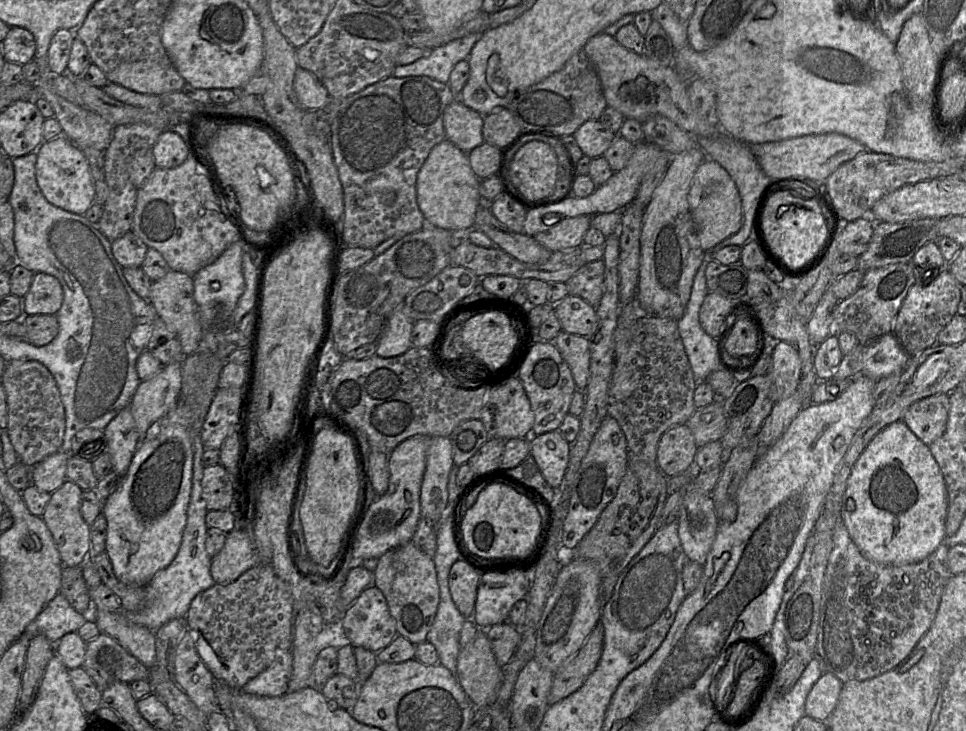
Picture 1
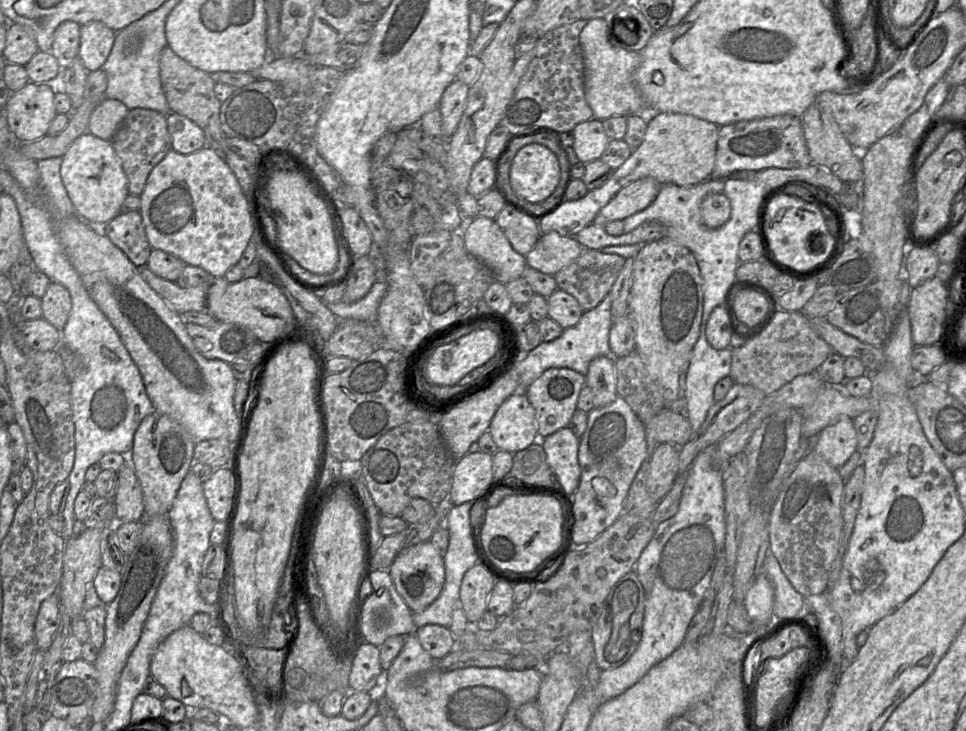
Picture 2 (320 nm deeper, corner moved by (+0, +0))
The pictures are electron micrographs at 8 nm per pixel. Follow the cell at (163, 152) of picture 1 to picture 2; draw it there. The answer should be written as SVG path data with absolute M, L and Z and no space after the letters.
M174 112L169 113L166 117L172 150L188 155L206 146L203 130L190 119Z

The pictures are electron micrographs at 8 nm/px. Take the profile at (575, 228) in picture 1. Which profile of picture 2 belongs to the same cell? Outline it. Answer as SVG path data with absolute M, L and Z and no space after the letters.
M652 177L640 178L623 187L605 205L593 224L605 225L621 220L647 208L657 197L661 185Z

